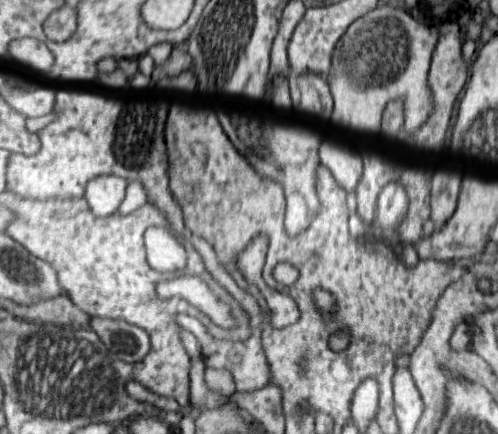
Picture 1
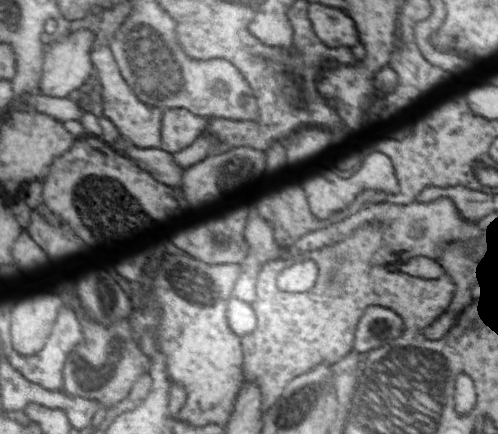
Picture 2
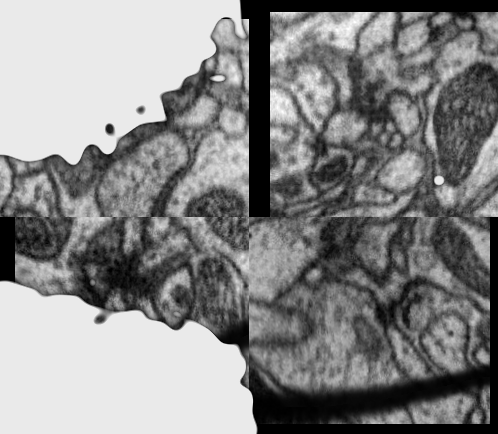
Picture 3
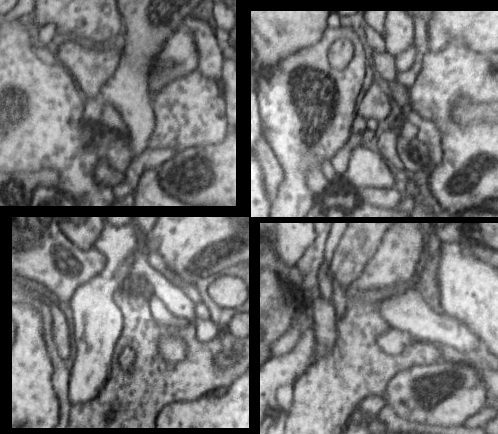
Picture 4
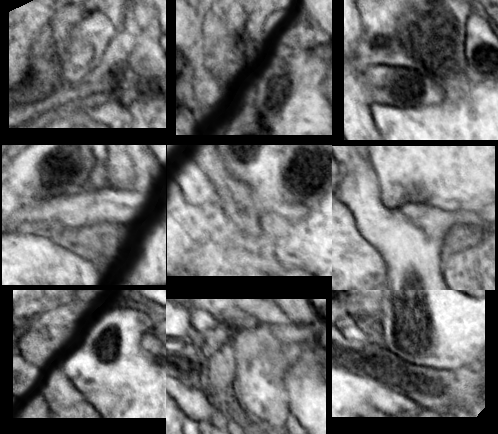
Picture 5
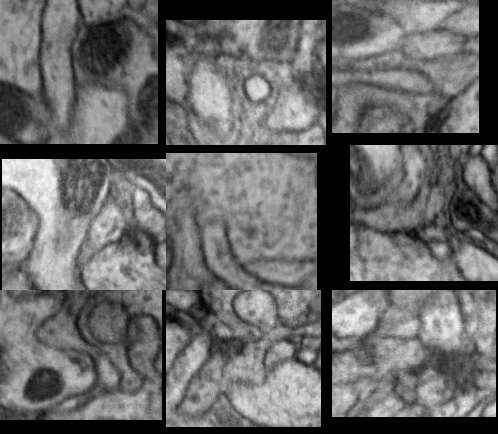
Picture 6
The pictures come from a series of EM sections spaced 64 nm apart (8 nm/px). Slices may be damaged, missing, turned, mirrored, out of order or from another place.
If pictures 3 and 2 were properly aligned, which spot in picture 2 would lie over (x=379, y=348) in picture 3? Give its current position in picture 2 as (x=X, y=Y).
(x=309, y=269)

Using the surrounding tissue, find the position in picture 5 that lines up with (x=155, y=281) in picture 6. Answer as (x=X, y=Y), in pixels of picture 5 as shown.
(x=306, y=258)

